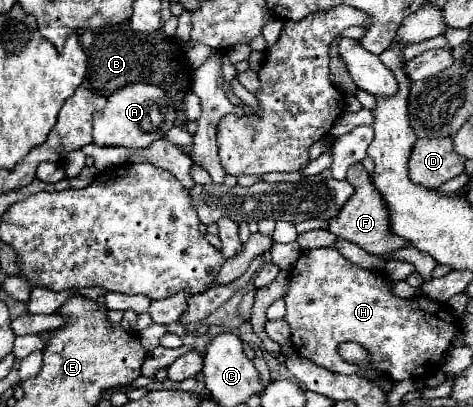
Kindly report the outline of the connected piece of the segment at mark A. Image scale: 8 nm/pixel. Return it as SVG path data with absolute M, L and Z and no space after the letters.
M130 84L108 96L108 104L94 114L94 144L146 148L174 126L176 110L162 88L152 84Z

